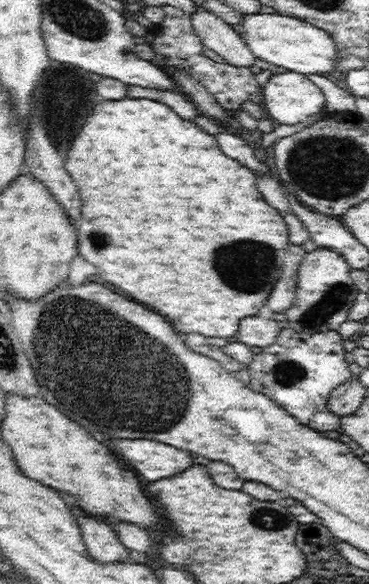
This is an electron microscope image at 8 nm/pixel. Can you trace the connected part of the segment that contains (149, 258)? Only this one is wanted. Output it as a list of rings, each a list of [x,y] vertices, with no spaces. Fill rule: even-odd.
[[[120,99],[120,101],[104,101],[94,107],[94,113],[88,121],[86,127],[82,127],[82,133],[76,137],[74,147],[70,151],[66,169],[70,171],[72,179],[78,185],[78,191],[82,195],[82,217],[80,217],[80,227],[78,227],[78,251],[86,257],[86,261],[94,263],[100,267],[96,271],[104,281],[116,285],[130,297],[142,301],[146,307],[160,311],[178,331],[196,331],[206,337],[224,337],[230,339],[238,335],[238,325],[240,319],[256,315],[264,303],[268,301],[270,293],[280,273],[282,273],[282,263],[284,263],[285,251],[291,244],[288,235],[288,226],[282,215],[264,201],[264,197],[258,191],[258,179],[256,175],[240,165],[238,161],[226,157],[214,135],[206,133],[192,121],[184,121],[178,113],[174,113],[168,105],[158,103],[158,101],[142,101],[142,99]]]

